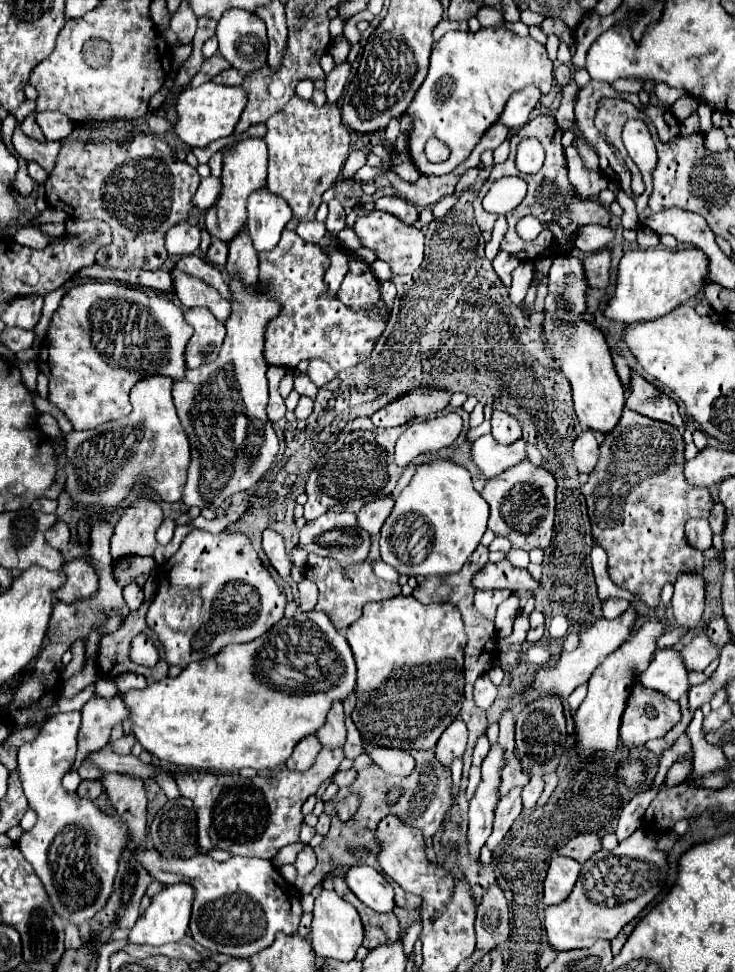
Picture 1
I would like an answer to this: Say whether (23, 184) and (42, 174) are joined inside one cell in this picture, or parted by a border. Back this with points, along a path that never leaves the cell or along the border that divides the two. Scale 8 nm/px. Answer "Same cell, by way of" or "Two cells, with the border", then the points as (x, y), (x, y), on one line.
Two cells, with the border (27, 162), (28, 175), (32, 178), (32, 181), (35, 183), (36, 186)

